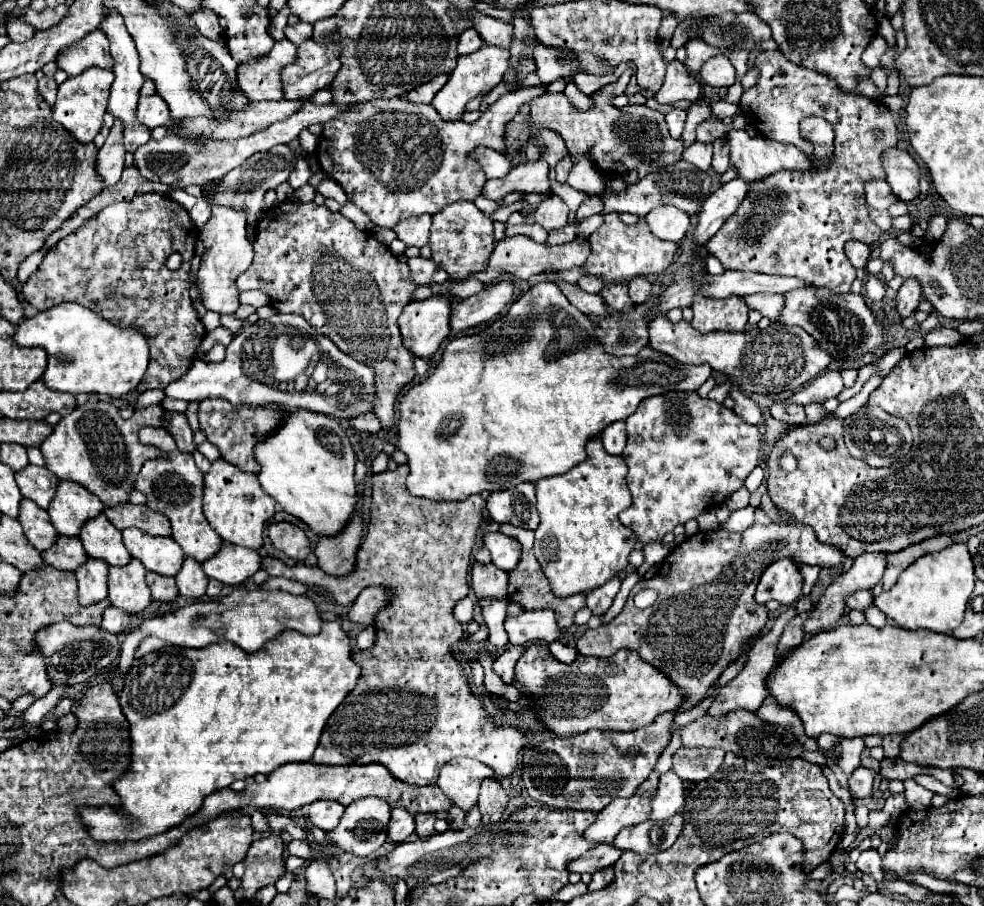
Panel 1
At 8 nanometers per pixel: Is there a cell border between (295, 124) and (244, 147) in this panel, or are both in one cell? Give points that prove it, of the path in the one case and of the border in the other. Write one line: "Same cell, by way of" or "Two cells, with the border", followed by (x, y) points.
Same cell, by way of (269, 137)

